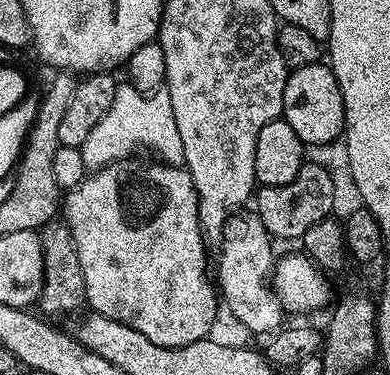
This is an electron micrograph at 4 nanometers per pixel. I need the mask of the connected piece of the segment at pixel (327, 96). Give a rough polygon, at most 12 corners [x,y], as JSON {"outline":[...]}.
{"outline":[[329,63],[286,77],[281,119],[303,145],[346,130],[346,107]]}

